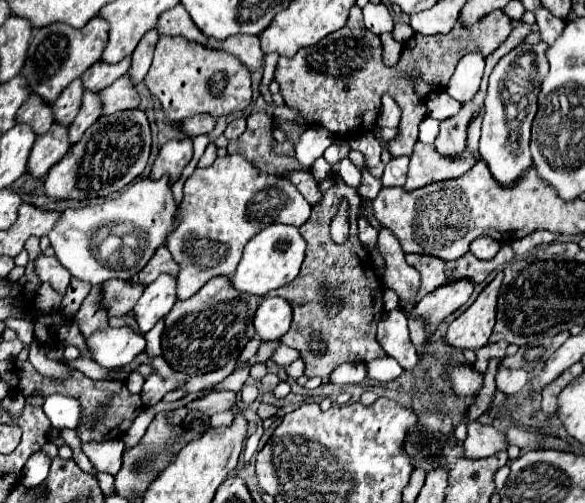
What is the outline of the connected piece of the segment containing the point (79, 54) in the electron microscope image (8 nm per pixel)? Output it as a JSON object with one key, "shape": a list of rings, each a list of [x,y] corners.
{"shape":[[[100,16],[92,18],[80,30],[72,30],[72,26],[62,26],[62,24],[52,24],[34,30],[20,76],[26,80],[30,94],[36,94],[46,104],[52,104],[72,80],[80,78],[92,64],[100,60],[106,42],[108,42],[108,22],[104,22]]]}

